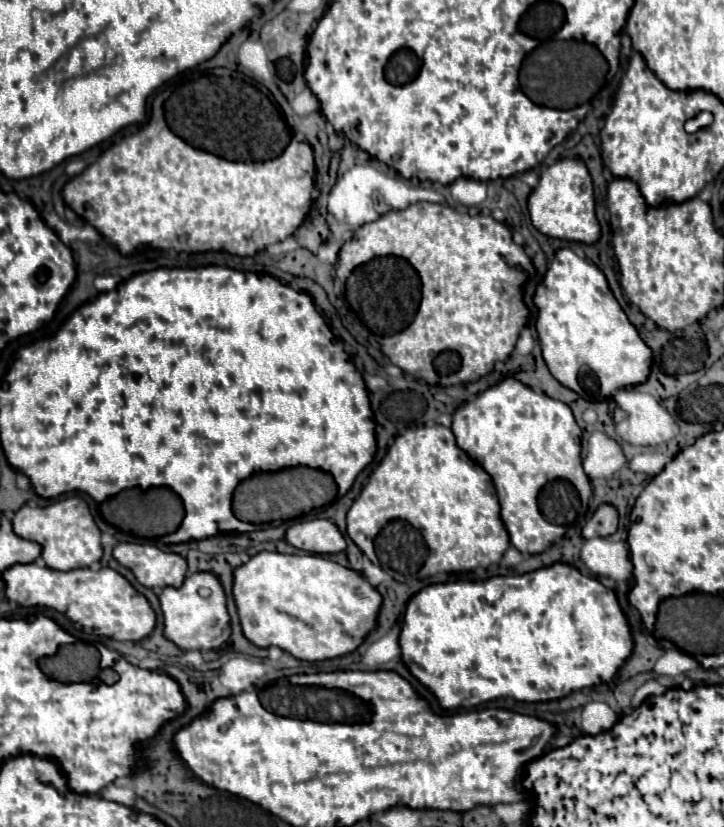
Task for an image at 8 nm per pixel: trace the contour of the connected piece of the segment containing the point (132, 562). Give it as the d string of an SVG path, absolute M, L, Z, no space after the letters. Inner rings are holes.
M120 543L114 547L114 557L150 589L180 587L188 569L182 555L166 553L156 545Z

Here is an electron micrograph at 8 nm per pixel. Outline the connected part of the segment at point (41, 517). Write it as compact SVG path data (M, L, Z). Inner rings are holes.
M66 497L48 507L20 507L12 519L14 533L22 539L42 545L42 557L50 569L70 571L78 567L90 567L102 559L100 529L90 513L90 507L80 497Z

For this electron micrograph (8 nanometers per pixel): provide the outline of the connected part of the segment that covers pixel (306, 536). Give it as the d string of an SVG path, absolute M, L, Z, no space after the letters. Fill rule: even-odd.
M306 519L294 523L286 531L286 541L302 551L332 555L346 549L346 539L336 527L336 523L328 519Z

